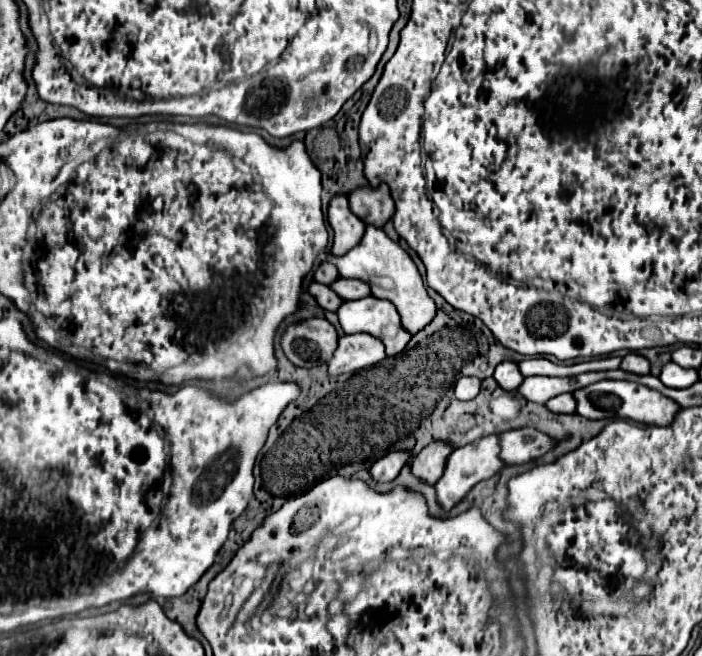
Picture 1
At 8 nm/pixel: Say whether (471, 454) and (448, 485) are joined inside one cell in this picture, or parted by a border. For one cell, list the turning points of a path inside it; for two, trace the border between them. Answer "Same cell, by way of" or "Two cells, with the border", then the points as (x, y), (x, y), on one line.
Same cell, by way of (457, 469)

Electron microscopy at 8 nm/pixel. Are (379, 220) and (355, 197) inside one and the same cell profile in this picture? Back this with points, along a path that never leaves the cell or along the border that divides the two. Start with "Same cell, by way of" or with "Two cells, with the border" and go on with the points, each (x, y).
Same cell, by way of (366, 197)

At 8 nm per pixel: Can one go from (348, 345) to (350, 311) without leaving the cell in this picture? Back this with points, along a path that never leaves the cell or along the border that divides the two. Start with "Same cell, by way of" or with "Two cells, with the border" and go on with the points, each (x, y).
Two cells, with the border (345, 335), (366, 332), (367, 334), (372, 334), (373, 336), (380, 338), (380, 341), (383, 341), (383, 344), (385, 345), (387, 357)

